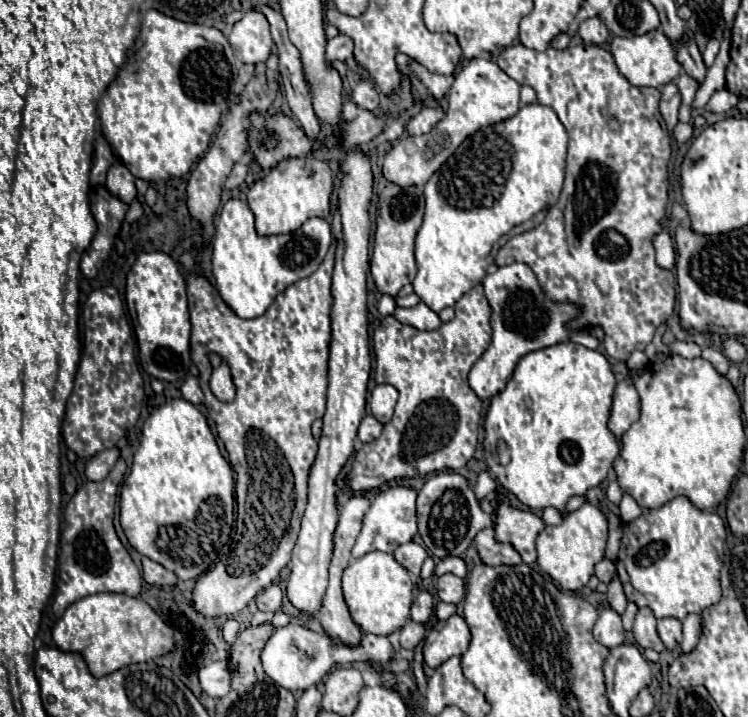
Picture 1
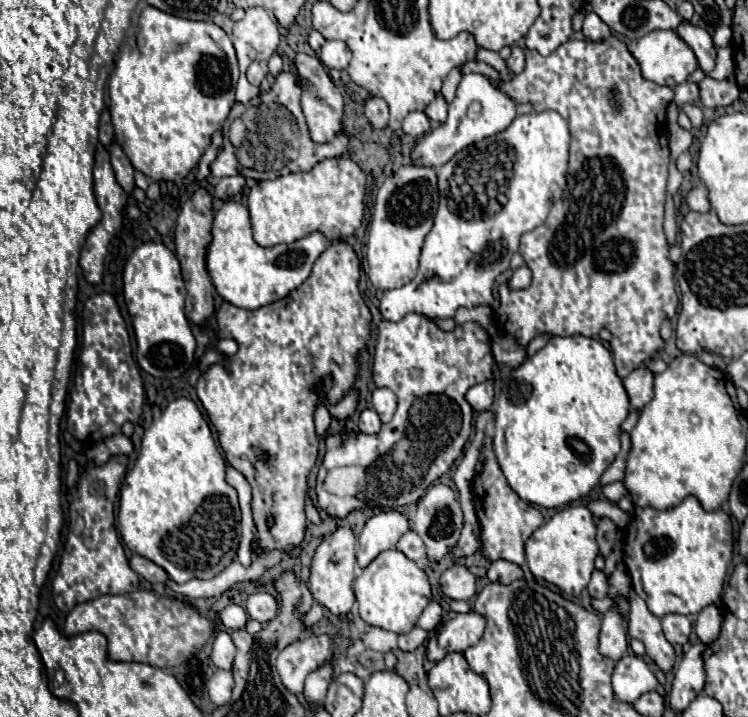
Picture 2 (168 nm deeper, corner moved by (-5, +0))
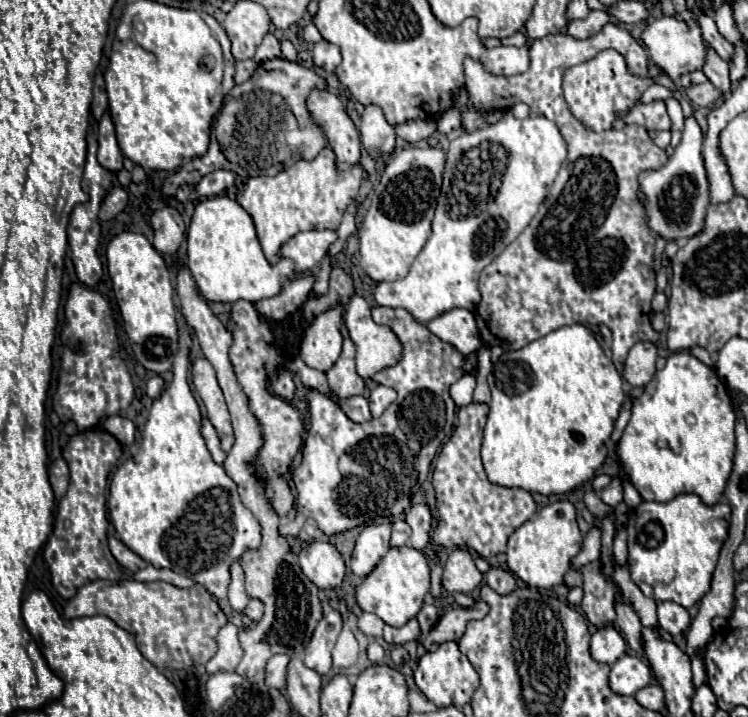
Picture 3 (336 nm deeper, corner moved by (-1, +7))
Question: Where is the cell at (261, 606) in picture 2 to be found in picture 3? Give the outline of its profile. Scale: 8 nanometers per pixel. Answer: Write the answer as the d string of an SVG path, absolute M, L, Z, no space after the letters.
M250 599L248 607L246 607L246 615L248 615L252 621L260 621L260 619L262 619L262 613L264 613L264 605L262 605L258 599Z

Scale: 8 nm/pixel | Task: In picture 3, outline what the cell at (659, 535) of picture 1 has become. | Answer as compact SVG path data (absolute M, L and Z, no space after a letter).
M678 495L666 503L642 501L628 515L628 563L632 579L646 597L674 601L682 607L696 605L708 591L720 549L728 537L728 503L706 505L698 495Z

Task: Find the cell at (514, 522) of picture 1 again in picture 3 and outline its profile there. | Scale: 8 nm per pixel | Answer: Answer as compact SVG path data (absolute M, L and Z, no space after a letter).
M470 403L458 409L458 425L446 445L442 445L438 461L432 471L432 487L436 491L438 525L432 541L440 547L474 549L480 557L490 559L506 551L506 541L522 523L536 513L532 495L520 487L502 487L488 481L482 461L480 445L488 417L486 403Z

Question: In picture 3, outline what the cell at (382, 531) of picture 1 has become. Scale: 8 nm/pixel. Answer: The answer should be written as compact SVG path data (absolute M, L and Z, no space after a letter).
M368 525L356 539L356 547L352 551L350 569L356 577L364 579L372 573L376 563L390 549L390 525Z

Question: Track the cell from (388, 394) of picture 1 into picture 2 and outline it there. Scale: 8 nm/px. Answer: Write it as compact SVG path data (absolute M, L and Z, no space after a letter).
M376 388L372 392L372 406L378 412L380 420L386 424L392 420L394 412L396 412L396 394L388 388Z

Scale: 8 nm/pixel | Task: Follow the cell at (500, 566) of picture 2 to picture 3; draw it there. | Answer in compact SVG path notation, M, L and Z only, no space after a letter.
M490 569L486 575L484 575L484 579L486 579L486 585L488 587L492 587L498 595L508 595L508 593L512 593L514 589L516 589L516 579L514 579L514 575L510 573L510 571L506 571L506 569Z

